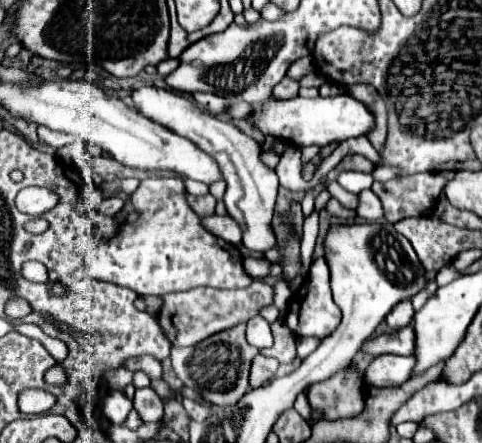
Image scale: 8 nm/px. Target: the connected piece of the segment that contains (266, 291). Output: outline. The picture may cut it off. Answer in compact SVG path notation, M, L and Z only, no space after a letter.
M253 280L251 286L241 290L217 290L217 288L193 288L187 292L171 292L161 296L163 308L159 310L159 326L163 336L175 348L195 346L201 340L227 330L239 322L247 322L253 318L259 308L269 306L273 302L273 286L263 280Z

